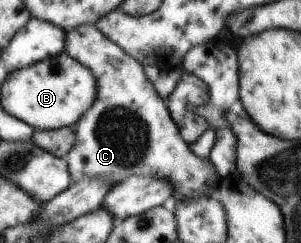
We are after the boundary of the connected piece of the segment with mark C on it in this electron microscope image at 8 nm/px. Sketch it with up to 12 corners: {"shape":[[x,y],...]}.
{"shape":[[94,25],[65,50],[96,98],[66,155],[71,182],[171,183],[216,196],[143,66]]}

